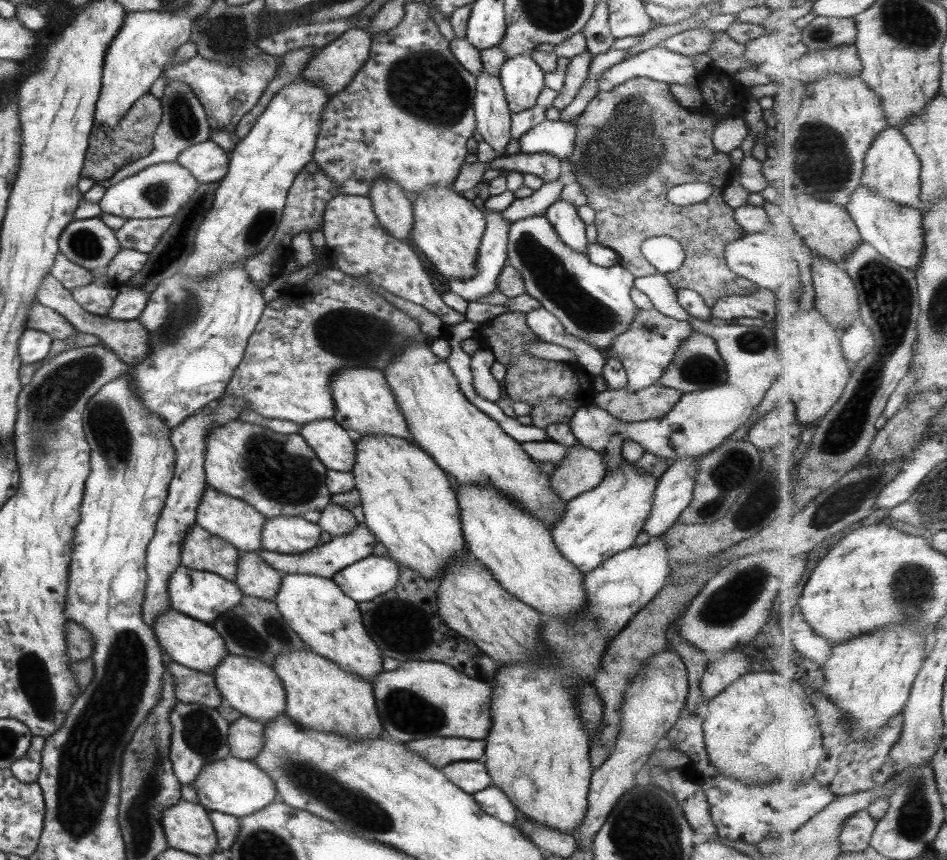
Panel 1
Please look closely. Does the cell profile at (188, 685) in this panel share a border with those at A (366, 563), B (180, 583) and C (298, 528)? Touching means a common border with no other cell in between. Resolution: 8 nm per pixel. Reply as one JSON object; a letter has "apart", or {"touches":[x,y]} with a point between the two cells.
{"A":"apart","B":"apart","C":"apart"}

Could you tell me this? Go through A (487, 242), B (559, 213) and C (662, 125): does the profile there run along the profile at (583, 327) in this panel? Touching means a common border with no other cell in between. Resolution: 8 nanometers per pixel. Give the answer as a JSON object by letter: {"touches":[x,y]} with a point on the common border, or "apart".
{"A":{"touches":[506,244]},"B":{"touches":[560,238]},"C":{"touches":[626,269]}}

